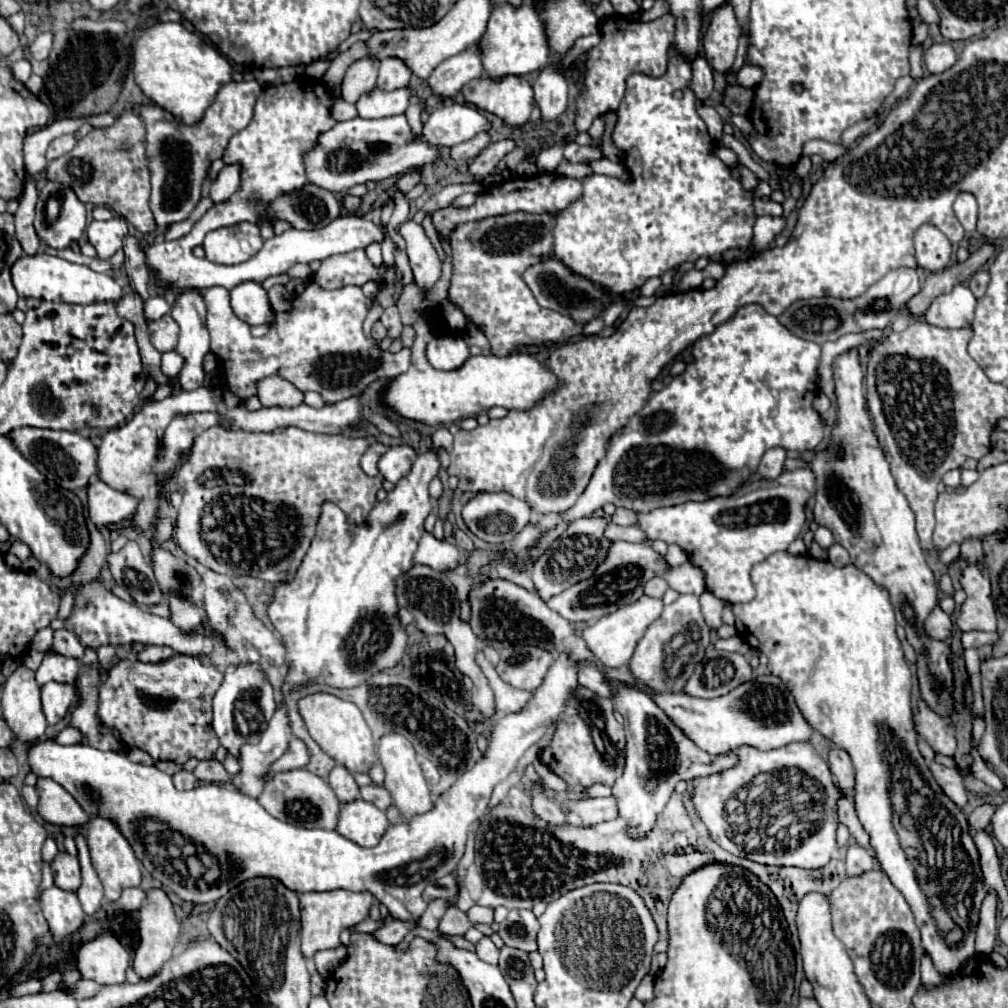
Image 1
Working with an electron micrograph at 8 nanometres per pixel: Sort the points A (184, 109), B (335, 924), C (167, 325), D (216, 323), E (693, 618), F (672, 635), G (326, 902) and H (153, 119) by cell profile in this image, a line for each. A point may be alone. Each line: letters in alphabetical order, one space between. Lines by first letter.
A
B G
C
D
E F
H

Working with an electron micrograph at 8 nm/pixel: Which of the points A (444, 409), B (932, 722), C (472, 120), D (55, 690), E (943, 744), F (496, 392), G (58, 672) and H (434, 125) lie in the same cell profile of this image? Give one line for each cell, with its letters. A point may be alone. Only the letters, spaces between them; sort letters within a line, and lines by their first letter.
A F
B E
C H
D
G

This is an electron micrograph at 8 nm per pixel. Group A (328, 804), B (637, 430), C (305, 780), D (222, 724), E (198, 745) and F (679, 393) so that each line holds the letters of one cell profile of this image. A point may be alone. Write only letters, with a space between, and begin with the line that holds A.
A C
B F
D
E

